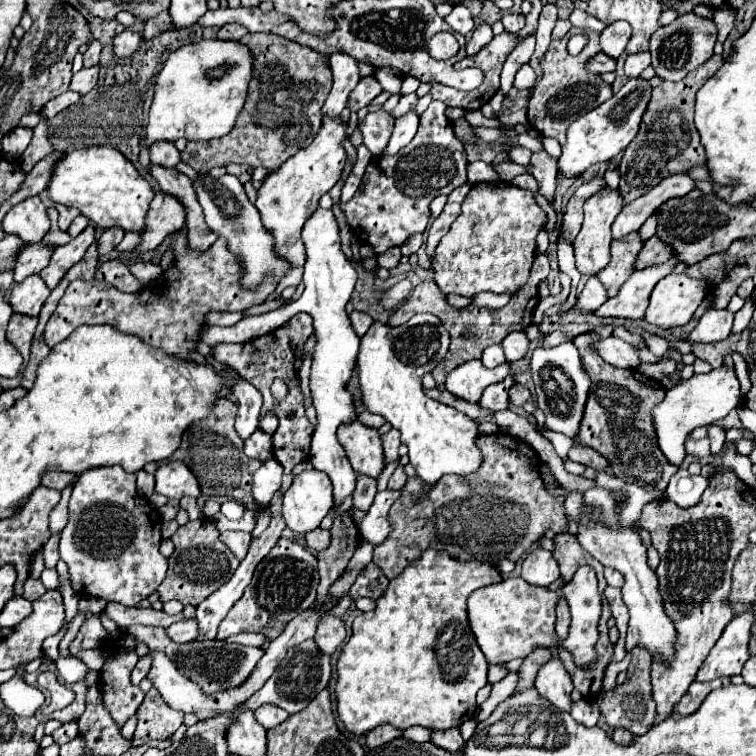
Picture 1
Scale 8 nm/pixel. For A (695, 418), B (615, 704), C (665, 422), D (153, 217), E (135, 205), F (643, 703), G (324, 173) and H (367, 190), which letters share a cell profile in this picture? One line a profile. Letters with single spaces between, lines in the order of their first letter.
A C
B F
D
E
G
H

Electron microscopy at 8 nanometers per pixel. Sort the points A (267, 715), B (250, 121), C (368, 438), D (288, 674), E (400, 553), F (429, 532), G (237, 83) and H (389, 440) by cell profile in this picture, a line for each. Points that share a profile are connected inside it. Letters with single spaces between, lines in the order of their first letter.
A
B
C
D
E F
G
H

